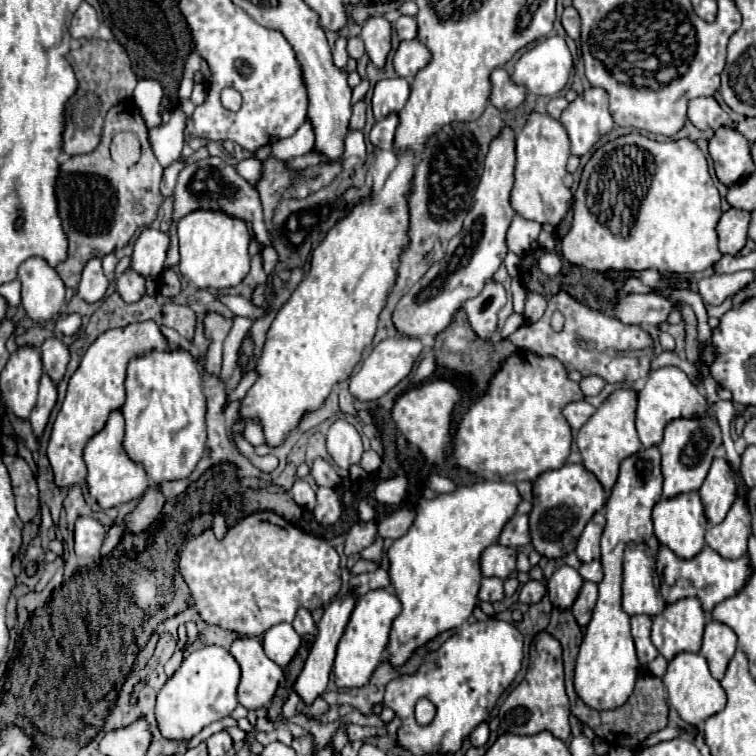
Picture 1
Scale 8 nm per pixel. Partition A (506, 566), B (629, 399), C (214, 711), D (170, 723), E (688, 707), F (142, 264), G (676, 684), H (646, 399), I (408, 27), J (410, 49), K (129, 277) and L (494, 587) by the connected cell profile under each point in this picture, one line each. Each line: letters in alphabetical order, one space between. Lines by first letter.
A
B
C D
E G
F
H
I
J
K
L

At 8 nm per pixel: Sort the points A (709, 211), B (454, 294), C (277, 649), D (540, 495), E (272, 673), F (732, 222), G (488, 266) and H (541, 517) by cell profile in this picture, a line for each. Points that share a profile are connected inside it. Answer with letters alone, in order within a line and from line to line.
A
B G
C
D H
E
F

